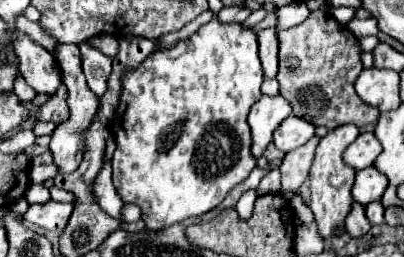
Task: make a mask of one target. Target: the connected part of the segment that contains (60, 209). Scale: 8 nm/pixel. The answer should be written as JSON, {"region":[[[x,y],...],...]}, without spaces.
{"region":[[[48,202],[48,204],[32,204],[28,212],[24,214],[24,220],[52,232],[62,232],[68,224],[68,218],[72,214],[72,204],[62,202]]]}

